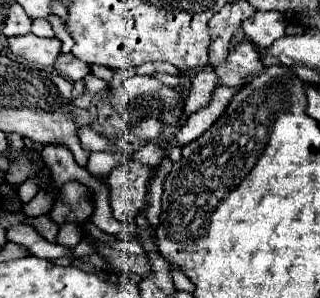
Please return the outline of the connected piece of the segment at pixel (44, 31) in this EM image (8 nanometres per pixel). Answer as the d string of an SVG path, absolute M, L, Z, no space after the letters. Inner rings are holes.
M33 21L33 29L31 31L35 35L41 35L41 37L55 37L55 31L53 31L49 21Z

